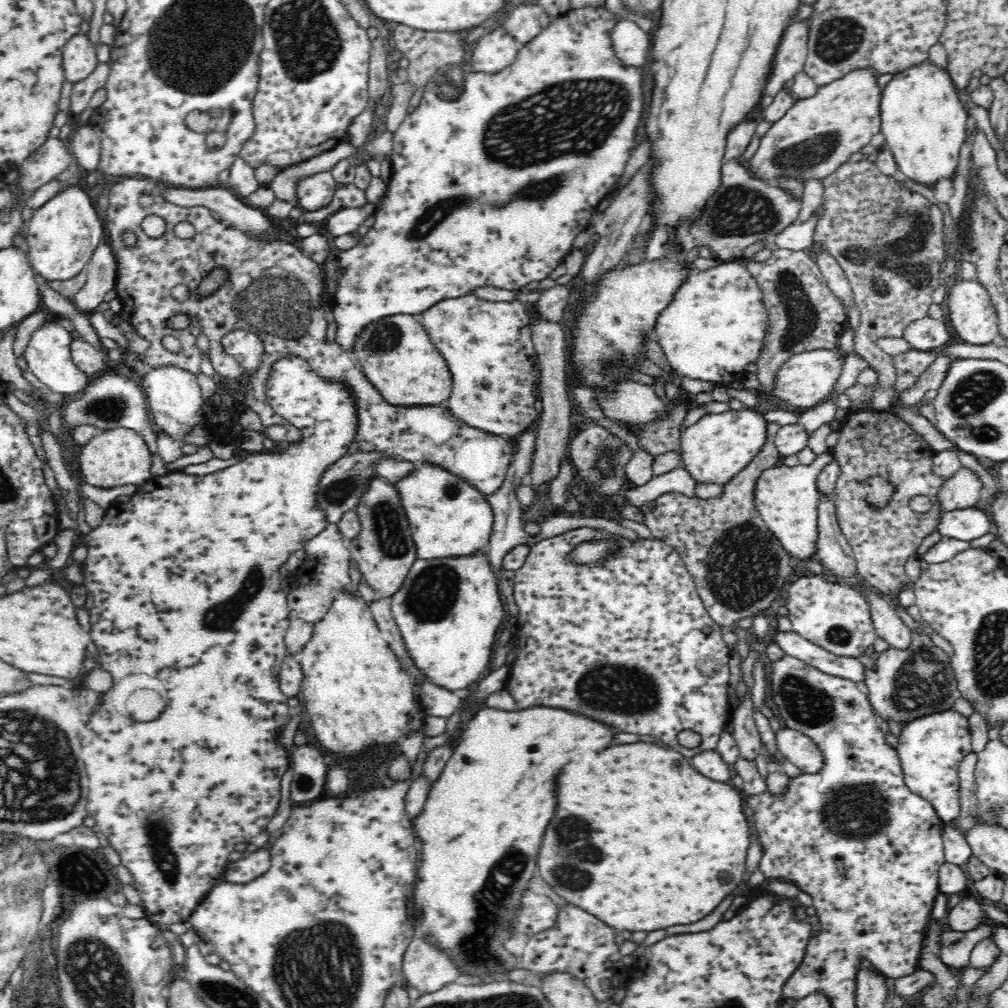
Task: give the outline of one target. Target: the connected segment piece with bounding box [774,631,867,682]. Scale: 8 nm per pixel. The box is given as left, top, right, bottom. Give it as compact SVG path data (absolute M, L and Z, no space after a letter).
M794 631L776 632L774 642L785 655L796 658L824 674L852 682L864 682L866 678L866 666L858 658L833 654L795 634Z

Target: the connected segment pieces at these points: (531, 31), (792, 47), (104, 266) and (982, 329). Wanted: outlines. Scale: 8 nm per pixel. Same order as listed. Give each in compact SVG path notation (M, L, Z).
M537 4L516 5L504 19L502 27L517 40L529 43L537 38L550 23L549 16L541 6Z
M810 17L794 21L784 32L777 53L777 64L771 80L766 84L767 96L776 97L785 82L804 71L808 55Z
M108 233L94 249L90 260L84 265L86 282L74 295L74 303L85 314L97 309L105 294L115 288L117 262L112 251Z
M962 279L946 292L952 326L964 342L988 344L999 334L990 295L978 280Z

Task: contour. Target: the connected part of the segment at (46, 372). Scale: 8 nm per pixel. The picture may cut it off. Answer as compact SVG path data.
M44 322L32 334L23 354L29 371L34 373L52 391L63 394L66 397L84 394L84 390L90 386L92 376L80 369L74 363L71 355L71 342L75 333L67 331L58 322Z

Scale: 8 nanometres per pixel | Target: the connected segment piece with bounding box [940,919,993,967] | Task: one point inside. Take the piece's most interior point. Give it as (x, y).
(955, 947)

